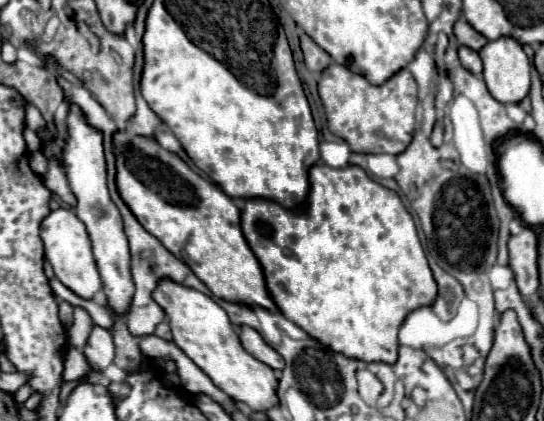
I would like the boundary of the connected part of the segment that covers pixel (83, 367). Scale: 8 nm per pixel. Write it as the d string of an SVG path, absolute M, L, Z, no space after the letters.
M69 348L67 350L67 356L65 356L65 368L63 368L63 382L69 382L69 380L79 380L81 376L89 374L89 366L87 366L87 360L85 356L77 350L77 348Z

